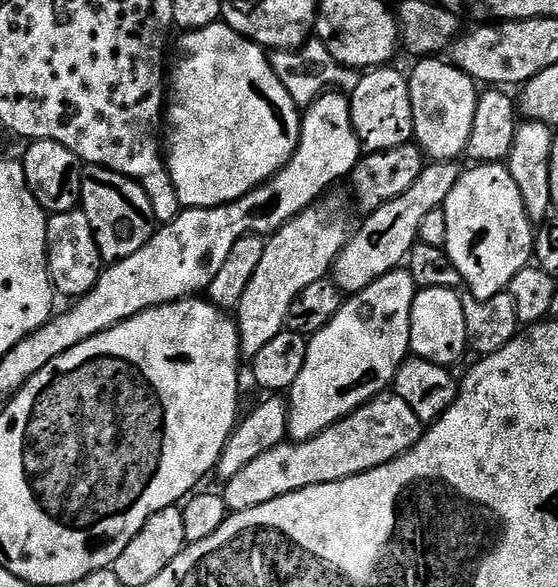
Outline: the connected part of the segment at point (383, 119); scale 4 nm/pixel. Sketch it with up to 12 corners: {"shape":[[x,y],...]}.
{"shape":[[363,71],[349,93],[366,152],[414,140],[407,73]]}

